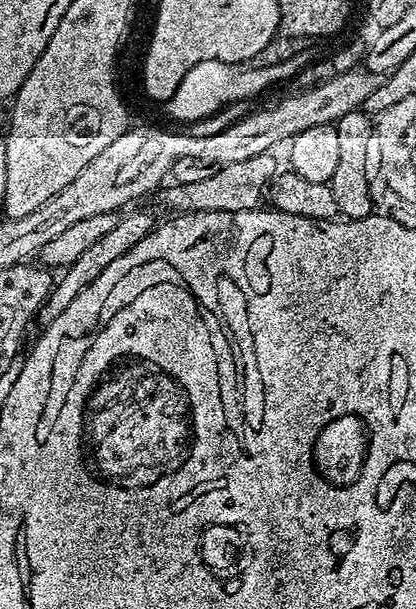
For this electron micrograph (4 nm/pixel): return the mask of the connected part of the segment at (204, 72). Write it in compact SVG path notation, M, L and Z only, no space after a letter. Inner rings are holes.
M294 56L291 60L282 60L279 64L266 64L263 68L250 68L254 66L242 66L237 70L233 64L216 62L200 62L185 72L177 84L177 88L166 101L164 110L172 110L180 116L195 116L197 121L205 121L206 116L221 110L225 104L234 104L237 100L246 100L249 96L258 96L265 88L278 84L281 80L289 81L304 67L304 61Z

